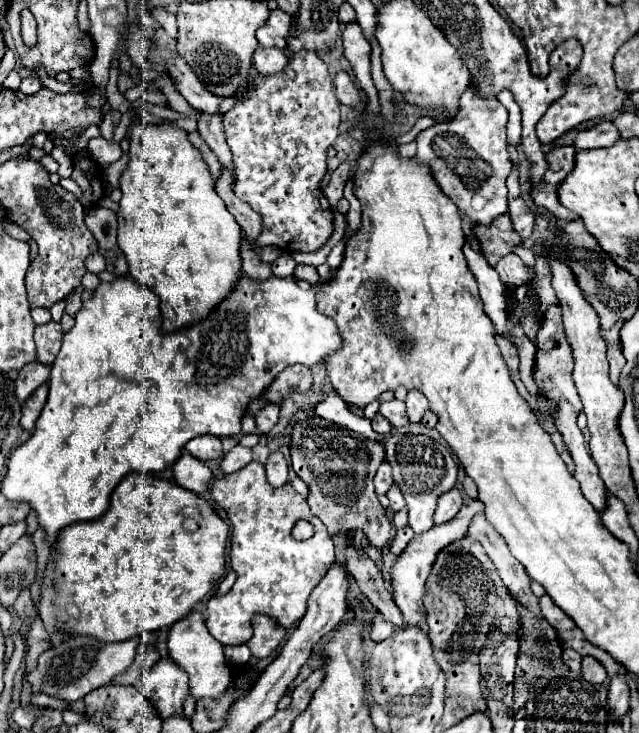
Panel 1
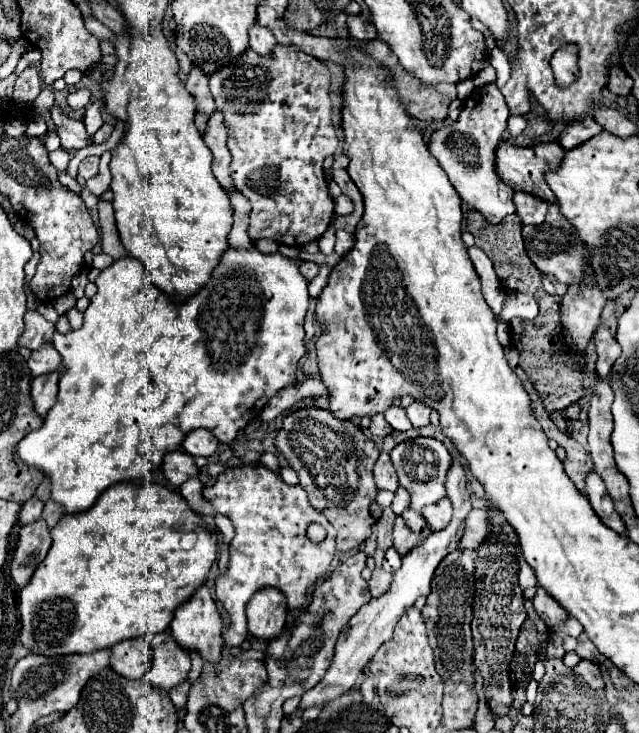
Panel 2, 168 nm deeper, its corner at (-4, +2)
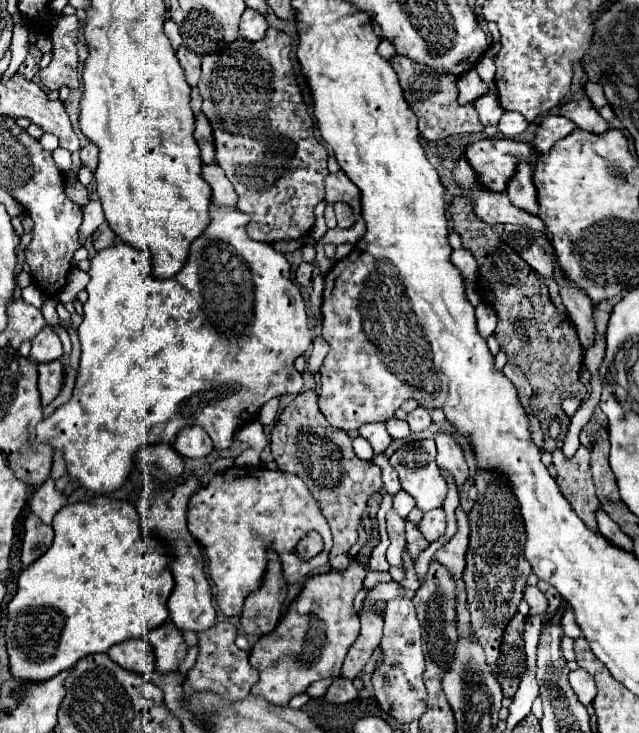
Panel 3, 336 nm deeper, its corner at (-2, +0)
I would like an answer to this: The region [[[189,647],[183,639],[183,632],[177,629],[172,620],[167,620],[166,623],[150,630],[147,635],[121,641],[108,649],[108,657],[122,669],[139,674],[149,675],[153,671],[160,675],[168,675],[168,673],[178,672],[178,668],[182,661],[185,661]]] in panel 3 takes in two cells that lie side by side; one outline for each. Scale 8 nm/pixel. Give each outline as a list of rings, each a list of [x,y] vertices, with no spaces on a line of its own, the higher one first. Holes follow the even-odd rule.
[[[167,620],[163,625],[150,630],[145,638],[154,649],[156,672],[160,675],[178,672],[189,647],[183,639],[183,632],[177,629],[172,620]]]
[[[145,636],[121,641],[108,649],[108,657],[122,669],[149,675],[155,671],[155,653]]]

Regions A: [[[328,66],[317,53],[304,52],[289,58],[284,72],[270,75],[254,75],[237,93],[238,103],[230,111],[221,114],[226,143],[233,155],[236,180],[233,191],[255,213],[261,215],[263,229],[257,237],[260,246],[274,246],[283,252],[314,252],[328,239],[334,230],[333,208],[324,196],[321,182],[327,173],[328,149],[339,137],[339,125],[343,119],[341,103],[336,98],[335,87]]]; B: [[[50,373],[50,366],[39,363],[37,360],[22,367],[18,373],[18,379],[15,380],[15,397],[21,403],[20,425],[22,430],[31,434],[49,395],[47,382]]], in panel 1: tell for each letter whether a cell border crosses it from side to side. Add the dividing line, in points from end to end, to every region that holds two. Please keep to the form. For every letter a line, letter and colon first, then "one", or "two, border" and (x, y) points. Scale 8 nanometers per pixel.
A: one
B: two, border (46, 382), (40, 384), (23, 404)

